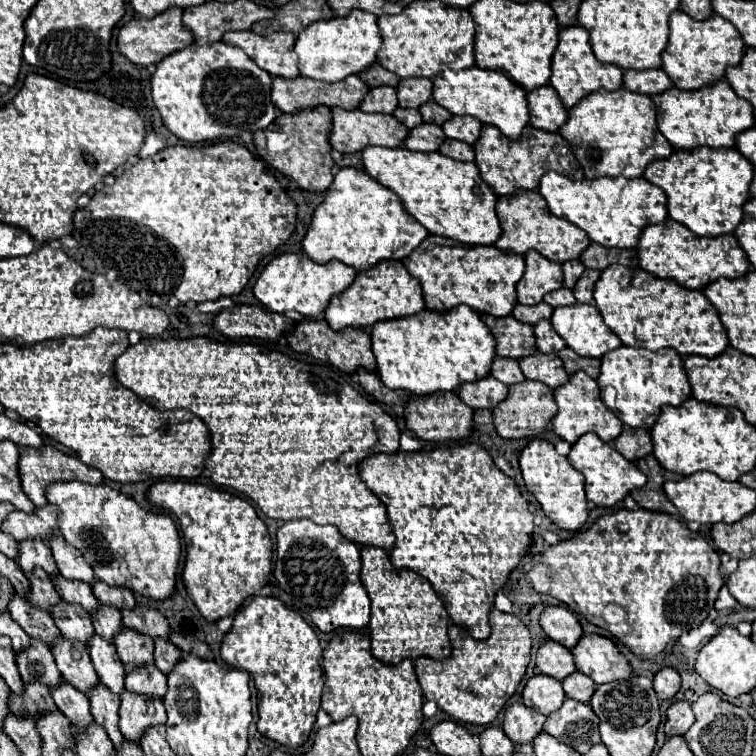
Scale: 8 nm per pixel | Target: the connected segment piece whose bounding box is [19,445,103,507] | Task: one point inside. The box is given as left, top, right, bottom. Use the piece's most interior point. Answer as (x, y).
(37, 467)

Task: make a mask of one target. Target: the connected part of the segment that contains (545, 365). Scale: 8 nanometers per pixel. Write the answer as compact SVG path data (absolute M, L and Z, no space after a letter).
M537 351L525 359L519 359L521 371L527 379L545 383L551 389L557 389L569 381L569 375L563 369L563 361L557 355L545 355Z

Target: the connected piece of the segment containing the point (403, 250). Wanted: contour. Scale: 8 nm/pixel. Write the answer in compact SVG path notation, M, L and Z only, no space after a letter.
M345 167L335 175L325 201L315 209L311 229L303 239L303 251L317 263L333 259L351 265L357 271L367 271L381 261L401 261L429 235L429 231L411 217L401 199L365 171Z

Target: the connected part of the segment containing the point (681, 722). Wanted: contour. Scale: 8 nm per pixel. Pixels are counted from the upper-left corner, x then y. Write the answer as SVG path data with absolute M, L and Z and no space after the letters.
M677 701L667 709L667 721L665 721L665 735L685 735L685 731L693 725L693 711L687 701Z

